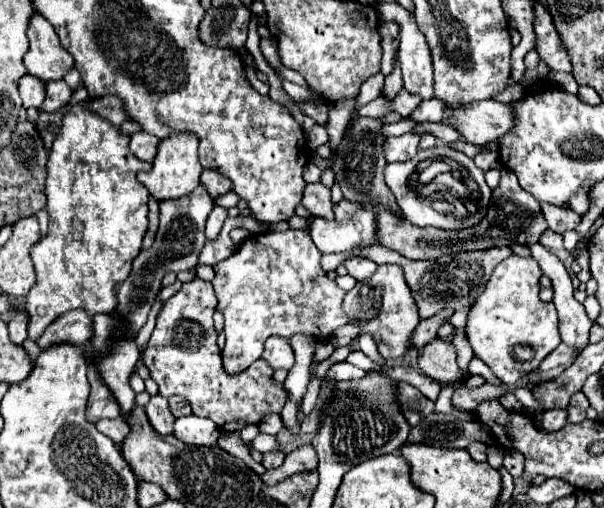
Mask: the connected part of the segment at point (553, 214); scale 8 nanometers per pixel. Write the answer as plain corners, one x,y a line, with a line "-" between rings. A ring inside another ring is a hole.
541,205
541,209
549,223
549,229
557,233
573,231
581,223
581,217
577,213
569,213
569,209
557,209
557,205

